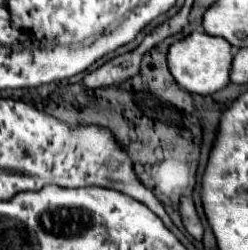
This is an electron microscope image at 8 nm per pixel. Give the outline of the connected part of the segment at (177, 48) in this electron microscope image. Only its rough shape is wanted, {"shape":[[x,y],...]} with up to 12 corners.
{"shape":[[194,31],[168,51],[180,87],[214,95],[230,83],[232,45]]}

